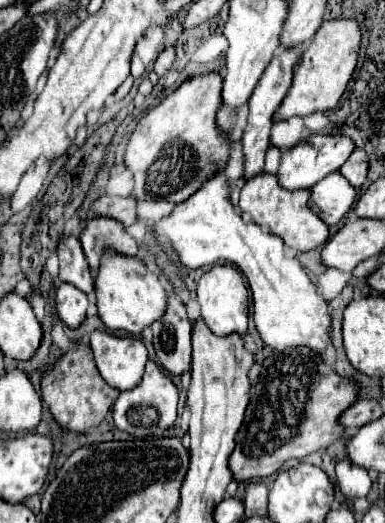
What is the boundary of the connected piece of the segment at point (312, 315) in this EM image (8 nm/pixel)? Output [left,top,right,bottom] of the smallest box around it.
[154,174,330,354]

